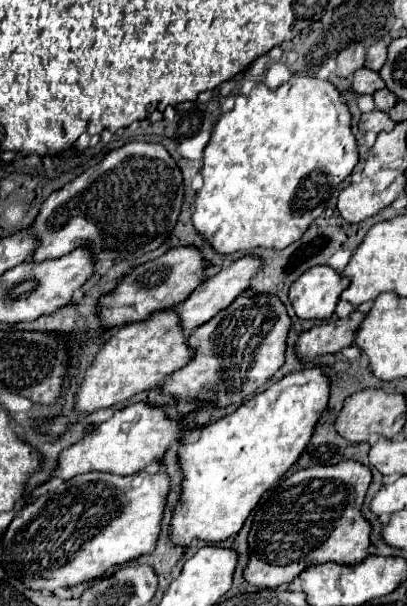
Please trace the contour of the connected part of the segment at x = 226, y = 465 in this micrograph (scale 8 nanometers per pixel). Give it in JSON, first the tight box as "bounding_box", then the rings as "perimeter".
{"bounding_box":[171,366,327,546],"perimeter":[[[321,366],[303,368],[299,372],[291,372],[283,376],[279,382],[271,384],[261,394],[253,396],[245,404],[241,404],[233,414],[203,426],[201,436],[193,444],[183,444],[179,448],[179,458],[185,474],[183,496],[179,506],[175,508],[171,520],[171,540],[173,544],[189,546],[193,538],[219,542],[243,528],[243,522],[261,500],[263,492],[277,486],[281,476],[299,460],[303,448],[311,442],[311,432],[315,432],[315,424],[325,412],[327,400],[327,374]]]}

